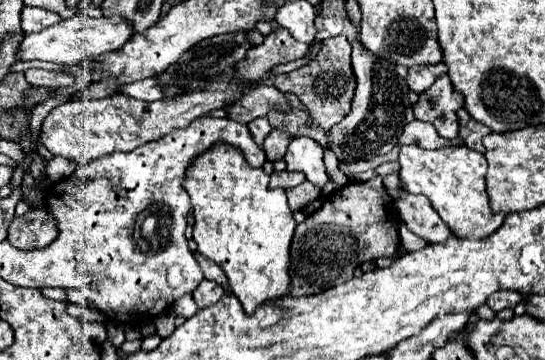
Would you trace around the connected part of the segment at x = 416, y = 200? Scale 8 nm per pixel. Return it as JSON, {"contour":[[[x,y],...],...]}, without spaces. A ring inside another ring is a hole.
{"contour":[[[405,193],[395,201],[395,209],[407,229],[429,243],[443,243],[451,235],[449,227],[443,219],[439,219],[439,213],[431,207],[431,203],[427,203],[427,199],[423,199],[423,195]]]}

